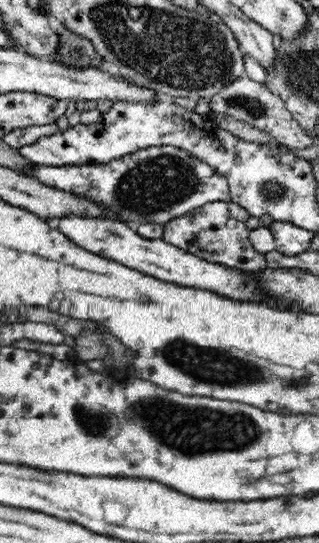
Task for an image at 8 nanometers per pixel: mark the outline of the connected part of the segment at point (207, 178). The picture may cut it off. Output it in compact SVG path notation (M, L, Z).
M171 146L140 149L132 154L124 155L120 159L109 160L108 163L101 164L76 164L60 167L34 164L34 167L24 169L23 173L48 184L48 187L87 196L96 204L112 210L118 216L118 221L132 226L142 222L165 224L167 221L203 205L212 202L231 201L229 185L224 176L218 175L205 161Z

